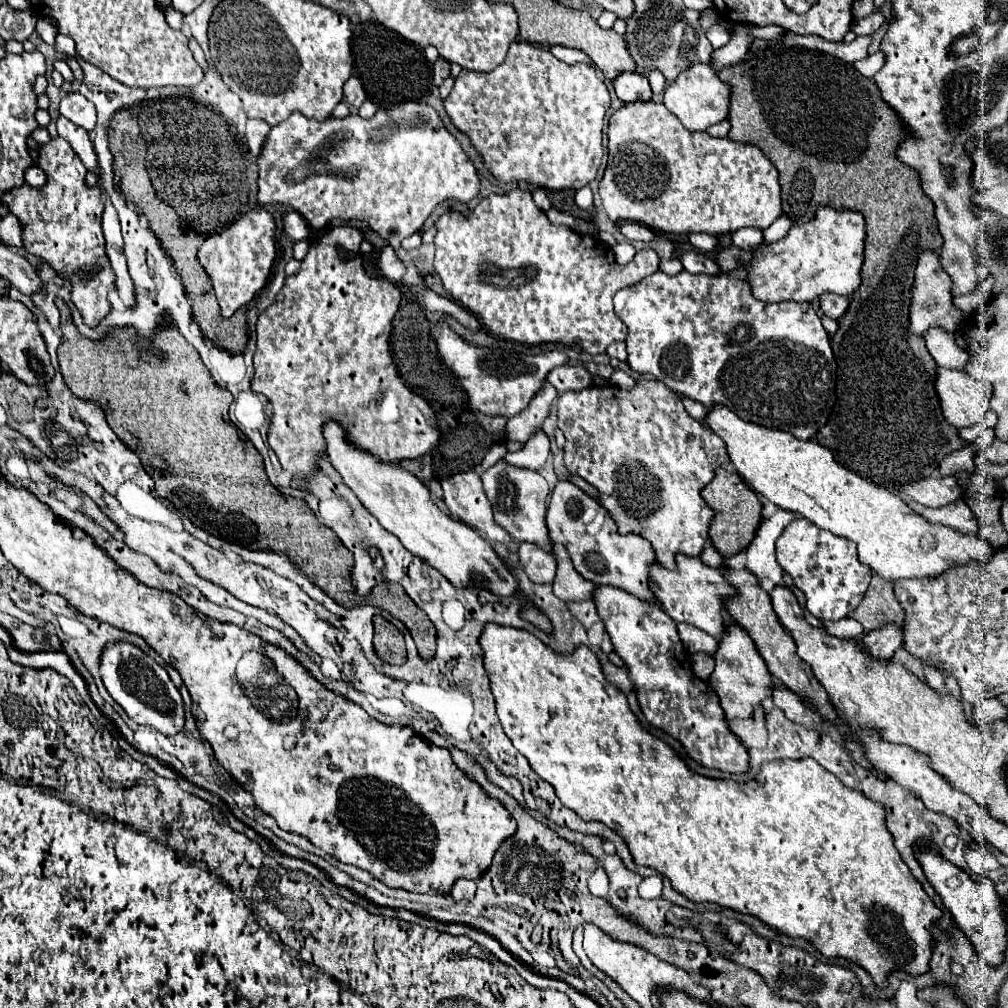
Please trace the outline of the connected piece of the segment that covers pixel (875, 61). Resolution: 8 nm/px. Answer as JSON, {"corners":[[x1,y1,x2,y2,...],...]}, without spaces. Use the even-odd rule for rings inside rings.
{"corners":[[876,51,874,55,868,55,864,61,856,61,854,67,868,79,872,79,876,75,876,71,882,69,882,63,886,61,886,55,882,55,882,51]]}

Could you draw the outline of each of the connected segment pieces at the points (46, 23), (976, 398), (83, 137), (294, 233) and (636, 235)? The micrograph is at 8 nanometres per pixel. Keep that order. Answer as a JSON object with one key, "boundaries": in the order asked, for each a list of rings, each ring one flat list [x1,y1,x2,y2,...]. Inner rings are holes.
{"boundaries":[[[40,17,40,19,36,21,36,33,40,35,40,39,42,39,44,43,52,45,52,43,54,43,54,37,56,37,56,33,58,33,58,29,56,29,56,25,54,25,52,19]],[[938,367,936,391,940,397,942,413,954,427,972,427,980,423,990,411,992,383,974,379,958,369]],[[58,117,56,127,58,127,58,135,72,145,72,149,78,153,78,157,82,159,82,163,86,165,86,169,100,175,98,157,96,157,96,153,94,153,92,143,90,143,88,131,82,129,82,127,78,127,78,125,74,125,74,123,68,121,66,117]],[[286,211,282,215,282,223,284,223,284,233,290,239,294,239,294,241,300,241,300,239,308,239,310,237,310,229,308,229,306,221,300,217,300,213]],[[624,223,620,227,622,235,626,237,626,241,642,241,642,243,650,243,654,239,654,231,646,225,640,223]]]}

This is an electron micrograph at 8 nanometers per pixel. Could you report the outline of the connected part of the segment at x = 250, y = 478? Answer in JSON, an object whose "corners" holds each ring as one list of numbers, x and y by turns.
{"corners":[[58,299,56,305,62,315,62,345,58,347,58,363,68,389,78,399,94,401,102,407,106,421,118,435,118,439,142,459,142,465,154,479,156,493,162,499,168,499,176,511,186,515,196,527,214,537,226,539,230,543,240,543,248,549,268,549,292,557,302,573,338,605,346,609,364,605,362,597,356,595,350,583,354,567,352,553,342,545,342,541,330,527,322,525,316,519,306,501,280,493,268,481,262,455,228,417,232,393,214,383,198,351,190,347,190,343,186,343,186,339,176,329,164,329,156,337,154,345,162,351,162,355,146,353,136,343,134,331,128,329,124,331,124,339,118,339,116,335,122,331,114,329,102,345,96,345,94,341,82,337,72,325,68,305,62,299]]}

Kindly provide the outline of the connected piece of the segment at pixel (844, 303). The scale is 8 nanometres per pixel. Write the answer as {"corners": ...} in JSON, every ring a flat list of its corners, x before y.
{"corners":[[824,293,820,295,820,305,822,305,822,311,832,317,832,319,840,319,846,309,848,309,848,297,842,297,842,295,834,295,834,293]]}

